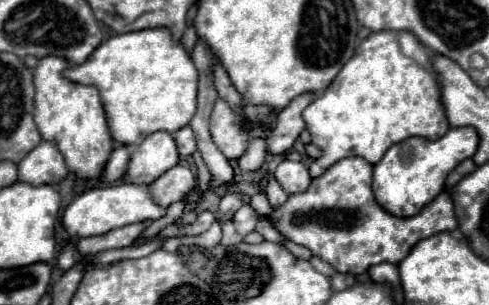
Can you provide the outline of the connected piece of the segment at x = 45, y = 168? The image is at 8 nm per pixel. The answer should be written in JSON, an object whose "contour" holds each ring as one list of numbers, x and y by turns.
{"contour":[[41,141,27,157,19,163,19,181,27,185,59,185,67,177,67,167,57,151,57,147,49,141]]}

